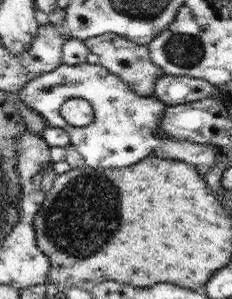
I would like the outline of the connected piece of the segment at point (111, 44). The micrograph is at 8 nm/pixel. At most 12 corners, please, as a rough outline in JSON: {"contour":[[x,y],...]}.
{"contour":[[114,32],[86,38],[100,65],[139,96],[164,72],[148,45]]}

